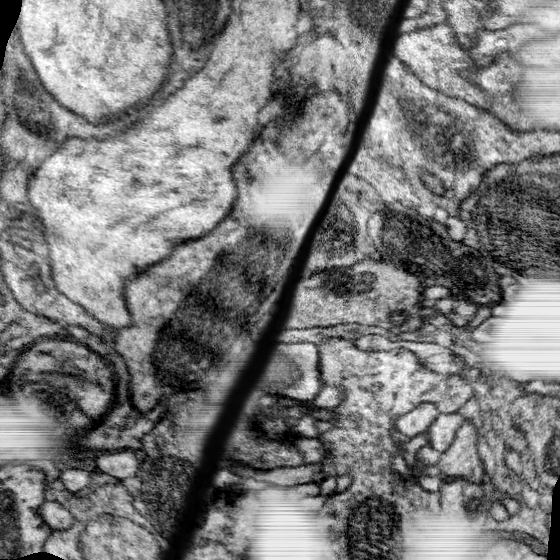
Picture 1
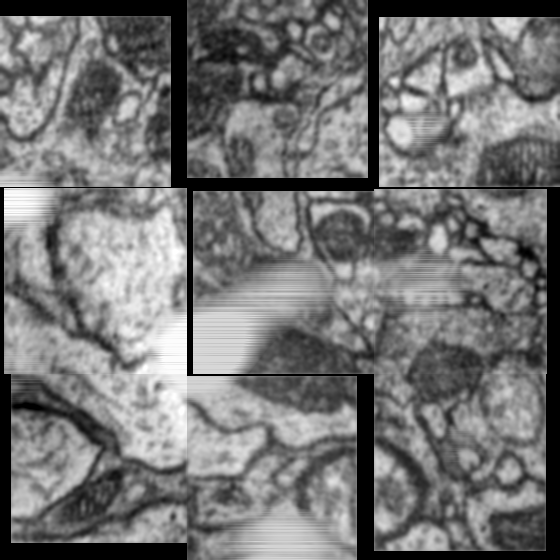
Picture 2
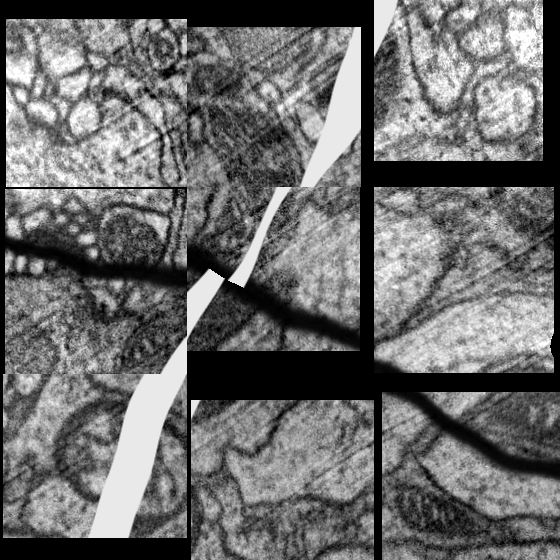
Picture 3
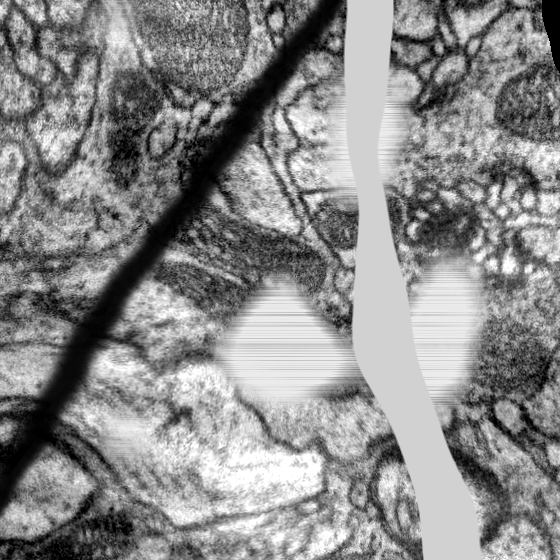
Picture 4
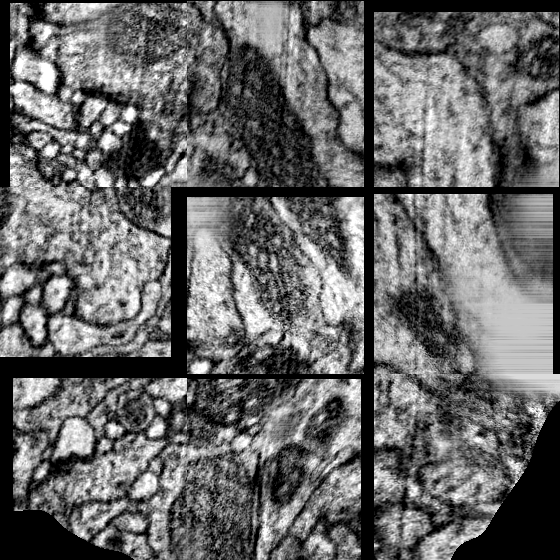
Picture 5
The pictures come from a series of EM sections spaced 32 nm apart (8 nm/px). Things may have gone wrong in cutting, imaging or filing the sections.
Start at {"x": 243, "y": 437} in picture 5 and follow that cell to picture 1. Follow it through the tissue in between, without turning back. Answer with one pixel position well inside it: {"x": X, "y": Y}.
{"x": 456, "y": 229}

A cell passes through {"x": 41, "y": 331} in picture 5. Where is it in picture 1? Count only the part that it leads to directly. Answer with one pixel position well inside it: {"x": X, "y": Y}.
{"x": 442, "y": 432}

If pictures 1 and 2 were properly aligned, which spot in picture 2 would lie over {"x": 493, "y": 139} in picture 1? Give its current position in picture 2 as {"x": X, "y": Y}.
{"x": 87, "y": 54}

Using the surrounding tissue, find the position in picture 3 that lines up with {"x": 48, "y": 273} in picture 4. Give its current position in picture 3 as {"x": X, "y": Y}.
{"x": 467, "y": 222}

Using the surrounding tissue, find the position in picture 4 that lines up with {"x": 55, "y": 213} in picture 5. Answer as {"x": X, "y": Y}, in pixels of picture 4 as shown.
{"x": 454, "y": 141}

